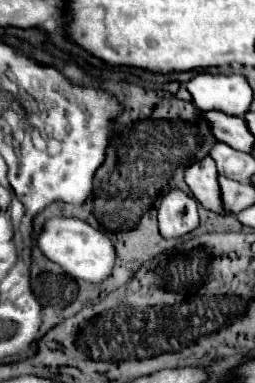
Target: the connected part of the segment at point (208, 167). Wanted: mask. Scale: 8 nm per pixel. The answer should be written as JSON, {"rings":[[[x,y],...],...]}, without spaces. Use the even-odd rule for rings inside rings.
{"rings":[[[211,156],[203,158],[201,162],[195,162],[185,172],[185,182],[189,184],[193,196],[197,198],[197,202],[203,208],[217,212],[217,214],[229,214],[223,206],[217,178],[219,176],[217,176],[217,168],[215,168],[215,160]]]}

